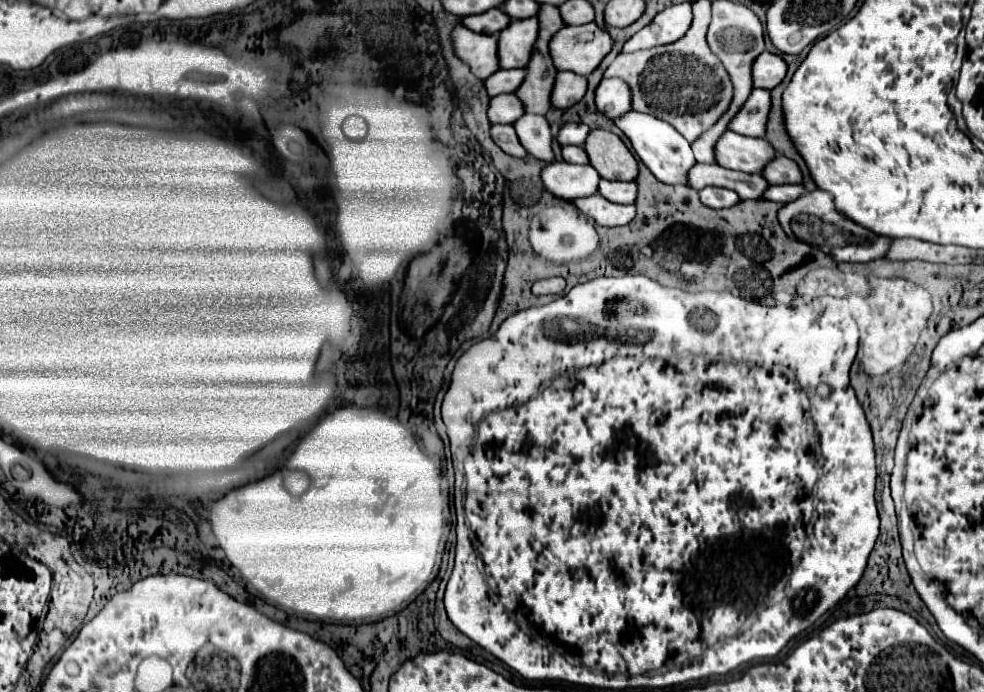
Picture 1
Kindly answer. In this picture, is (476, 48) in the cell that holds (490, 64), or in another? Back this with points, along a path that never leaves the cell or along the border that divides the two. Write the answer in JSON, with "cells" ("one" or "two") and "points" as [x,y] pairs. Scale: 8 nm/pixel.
{"cells":"one","points":[[482,56]]}

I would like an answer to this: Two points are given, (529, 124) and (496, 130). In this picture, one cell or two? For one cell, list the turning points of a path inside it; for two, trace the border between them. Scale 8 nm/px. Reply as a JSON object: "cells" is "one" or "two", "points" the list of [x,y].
{"cells":"two","points":[[513,125],[513,127],[515,127],[515,131],[517,132],[518,138],[520,139],[521,145],[530,153],[530,156]]}

